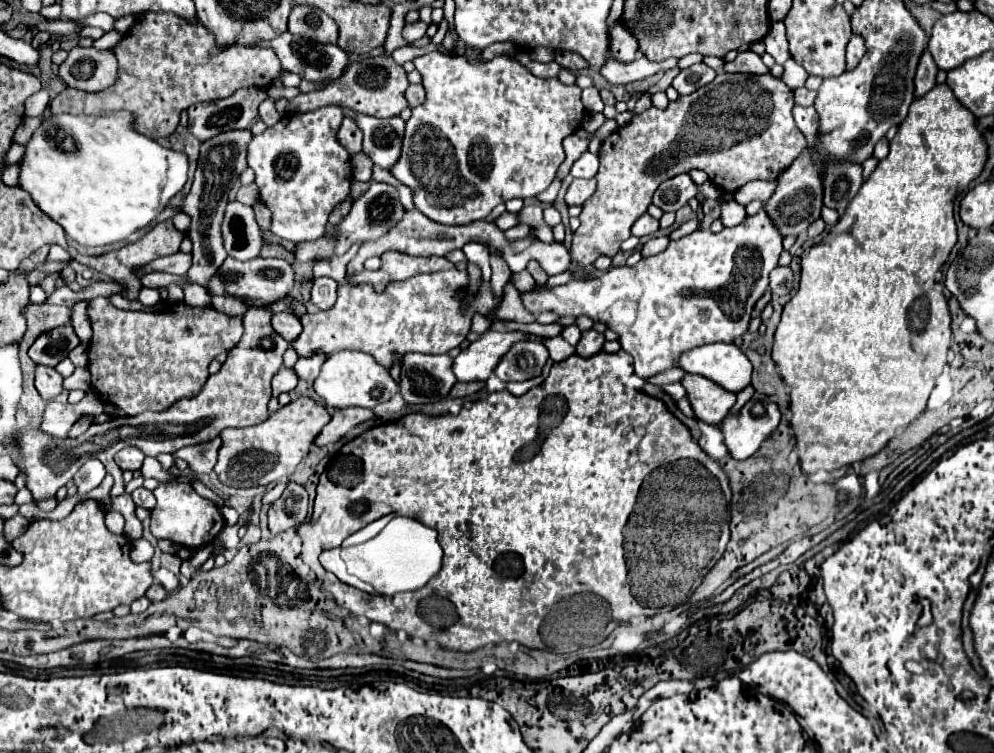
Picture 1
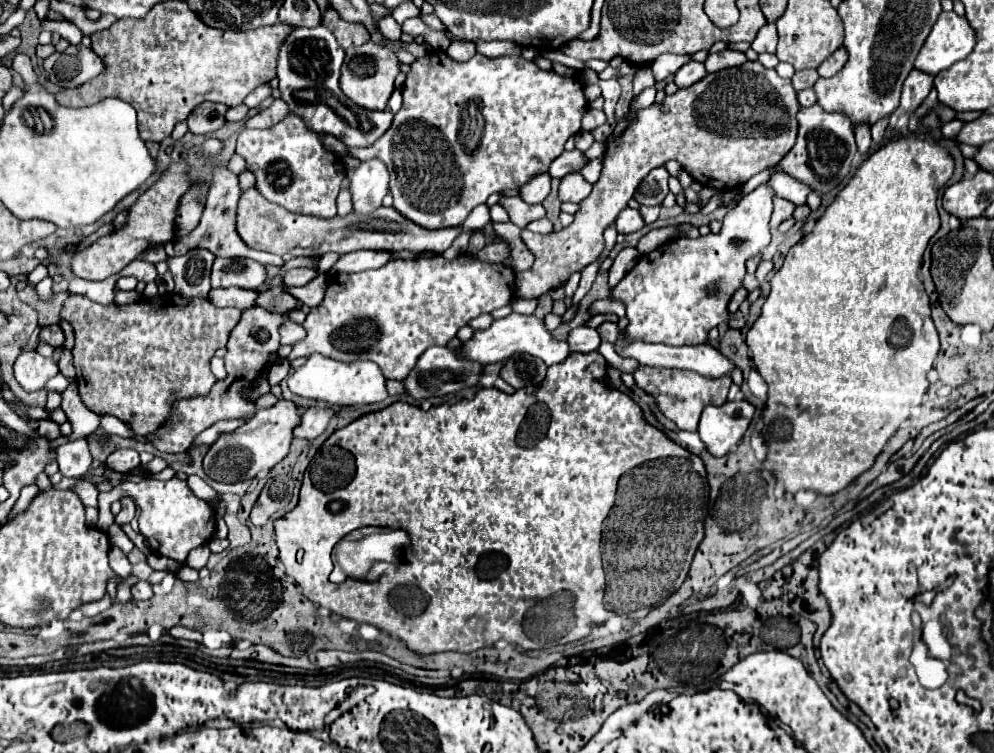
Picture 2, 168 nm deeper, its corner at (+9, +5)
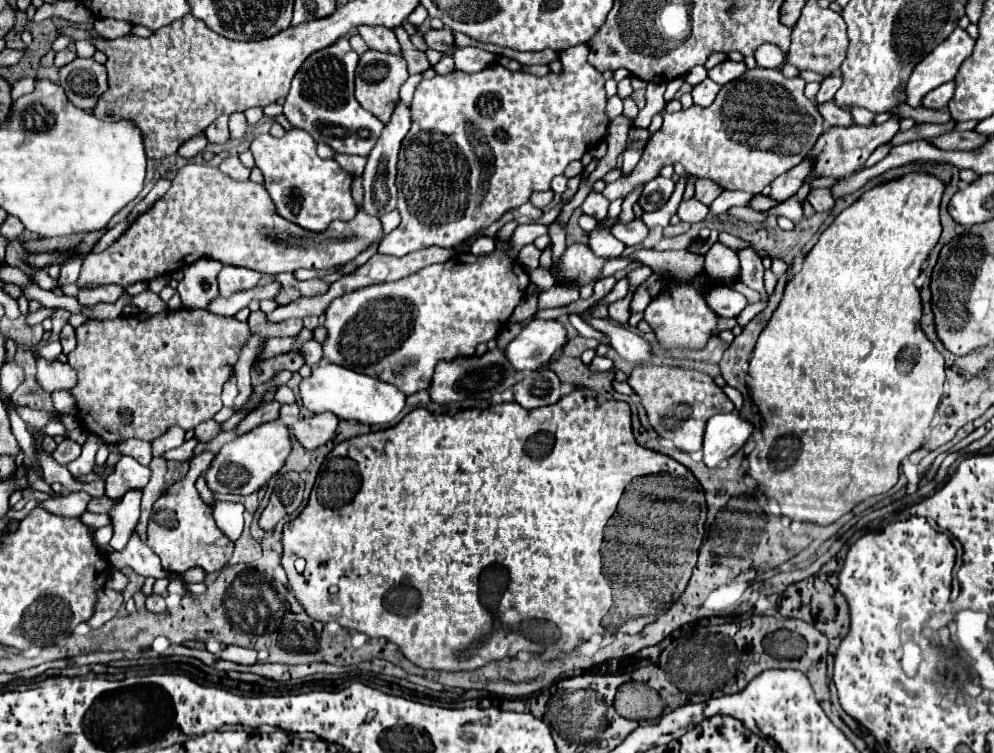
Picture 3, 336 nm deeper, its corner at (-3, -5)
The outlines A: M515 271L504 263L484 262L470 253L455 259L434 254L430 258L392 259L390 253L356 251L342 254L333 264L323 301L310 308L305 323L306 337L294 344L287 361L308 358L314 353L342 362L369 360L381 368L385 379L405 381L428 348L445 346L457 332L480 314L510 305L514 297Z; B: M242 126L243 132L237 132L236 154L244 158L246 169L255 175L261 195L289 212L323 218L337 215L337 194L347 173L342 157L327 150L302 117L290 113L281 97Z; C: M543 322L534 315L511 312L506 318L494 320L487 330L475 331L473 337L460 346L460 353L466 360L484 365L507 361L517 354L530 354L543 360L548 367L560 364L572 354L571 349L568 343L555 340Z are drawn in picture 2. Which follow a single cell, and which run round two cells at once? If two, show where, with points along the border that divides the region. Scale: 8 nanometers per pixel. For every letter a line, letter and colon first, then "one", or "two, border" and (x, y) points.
A: two, border (392, 259), (376, 268), (355, 272), (340, 272), (329, 276)
B: two, border (290, 113), (266, 128), (243, 127)
C: one

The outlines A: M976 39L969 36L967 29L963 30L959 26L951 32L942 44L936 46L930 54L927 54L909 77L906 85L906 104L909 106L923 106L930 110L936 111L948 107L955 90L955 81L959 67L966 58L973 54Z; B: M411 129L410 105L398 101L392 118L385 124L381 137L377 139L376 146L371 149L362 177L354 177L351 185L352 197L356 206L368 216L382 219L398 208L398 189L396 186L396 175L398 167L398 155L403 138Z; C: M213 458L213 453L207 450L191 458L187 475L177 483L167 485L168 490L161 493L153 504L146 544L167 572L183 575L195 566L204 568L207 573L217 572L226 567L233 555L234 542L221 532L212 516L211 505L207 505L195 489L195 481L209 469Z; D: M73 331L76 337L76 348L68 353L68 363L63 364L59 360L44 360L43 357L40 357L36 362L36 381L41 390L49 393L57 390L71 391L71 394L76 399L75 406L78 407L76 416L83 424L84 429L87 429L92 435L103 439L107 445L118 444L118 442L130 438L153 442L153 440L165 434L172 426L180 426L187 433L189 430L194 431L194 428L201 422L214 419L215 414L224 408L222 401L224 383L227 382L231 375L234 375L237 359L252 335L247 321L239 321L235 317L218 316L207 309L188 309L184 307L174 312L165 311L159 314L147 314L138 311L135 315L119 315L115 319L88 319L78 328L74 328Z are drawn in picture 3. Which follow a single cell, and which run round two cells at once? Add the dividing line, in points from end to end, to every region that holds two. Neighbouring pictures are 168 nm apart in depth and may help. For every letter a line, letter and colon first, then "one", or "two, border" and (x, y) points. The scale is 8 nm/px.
A: two, border (953, 81), (945, 82), (931, 89), (921, 99), (920, 104)
B: two, border (362, 177), (363, 197), (361, 209)
C: one
D: two, border (67, 363), (76, 372), (77, 377), (76, 383), (71, 390)

